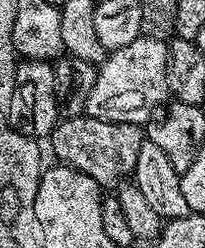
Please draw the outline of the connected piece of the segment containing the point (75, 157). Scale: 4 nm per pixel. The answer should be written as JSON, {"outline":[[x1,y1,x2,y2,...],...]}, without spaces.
{"outline":[[66,116,50,131,48,142,59,163,92,176,103,188,117,187,131,177,136,168,136,156,144,141,141,125,96,120,85,116]]}

